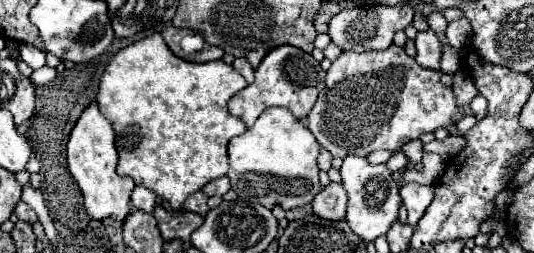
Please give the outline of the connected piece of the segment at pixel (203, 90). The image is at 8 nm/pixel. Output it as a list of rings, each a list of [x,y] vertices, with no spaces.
[[[160,33],[140,39],[120,49],[102,73],[100,89],[96,95],[102,115],[112,123],[116,131],[116,149],[120,155],[118,173],[134,179],[136,185],[148,187],[158,193],[172,209],[180,209],[188,195],[200,191],[206,183],[226,175],[228,171],[228,141],[234,135],[242,135],[246,125],[242,119],[228,113],[228,99],[242,91],[248,83],[240,73],[224,61],[190,63],[176,57]]]

